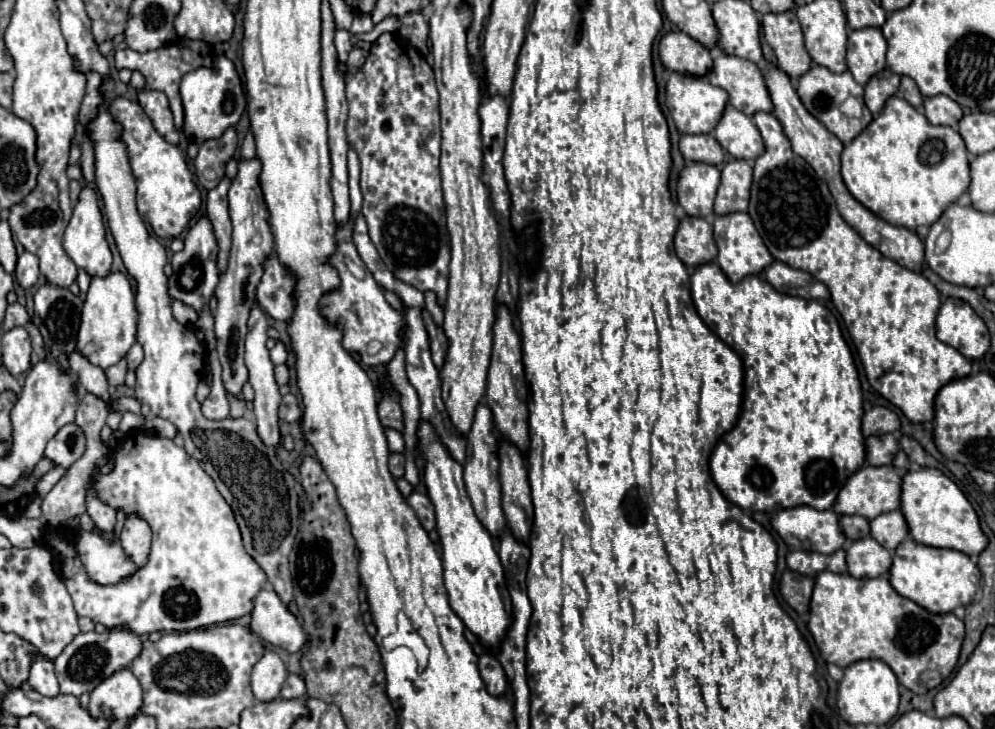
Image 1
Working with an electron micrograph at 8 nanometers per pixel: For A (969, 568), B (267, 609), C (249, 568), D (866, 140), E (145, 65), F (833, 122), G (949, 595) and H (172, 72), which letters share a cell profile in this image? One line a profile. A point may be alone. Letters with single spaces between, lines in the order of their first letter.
A G
B
C
D
E H
F

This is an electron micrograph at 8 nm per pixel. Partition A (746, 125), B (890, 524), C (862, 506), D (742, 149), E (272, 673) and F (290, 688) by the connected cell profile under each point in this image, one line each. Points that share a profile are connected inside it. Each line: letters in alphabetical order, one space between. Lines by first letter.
A D
B
C
E
F

